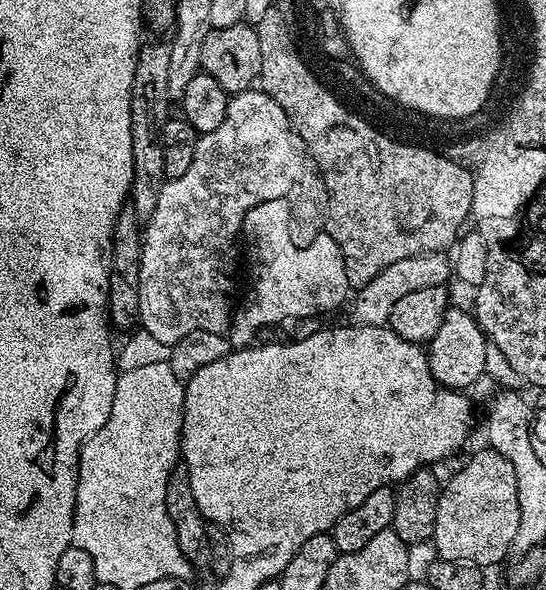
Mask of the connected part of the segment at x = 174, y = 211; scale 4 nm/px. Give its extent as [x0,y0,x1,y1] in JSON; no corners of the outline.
[138,89,309,345]

